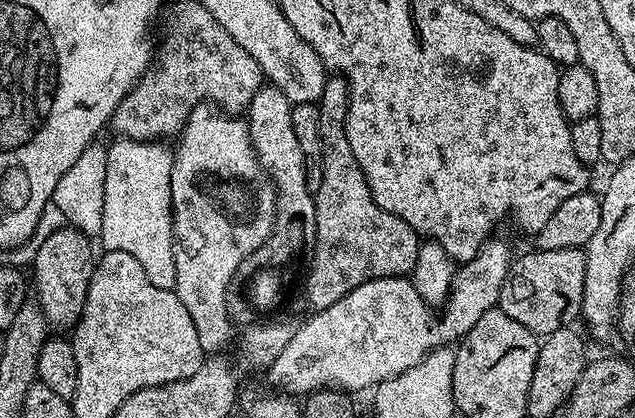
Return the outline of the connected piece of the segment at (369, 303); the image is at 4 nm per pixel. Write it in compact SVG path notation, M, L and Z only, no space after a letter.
M498 239L487 240L476 258L472 258L455 271L450 295L439 311L443 312L439 314L438 320L434 317L435 309L424 303L421 294L414 289L413 279L393 276L364 282L364 286L356 286L352 294L344 294L340 302L332 302L332 306L310 314L306 321L303 319L296 334L292 334L292 342L288 342L288 346L280 350L280 358L270 364L268 375L286 394L309 394L320 388L337 388L347 394L355 394L354 392L362 392L365 388L373 390L388 378L396 378L396 374L412 370L412 366L416 366L416 362L423 360L432 349L461 341L462 337L468 334L468 330L472 330L472 326L480 322L482 315L488 314L488 310L496 307L512 263L509 246Z

